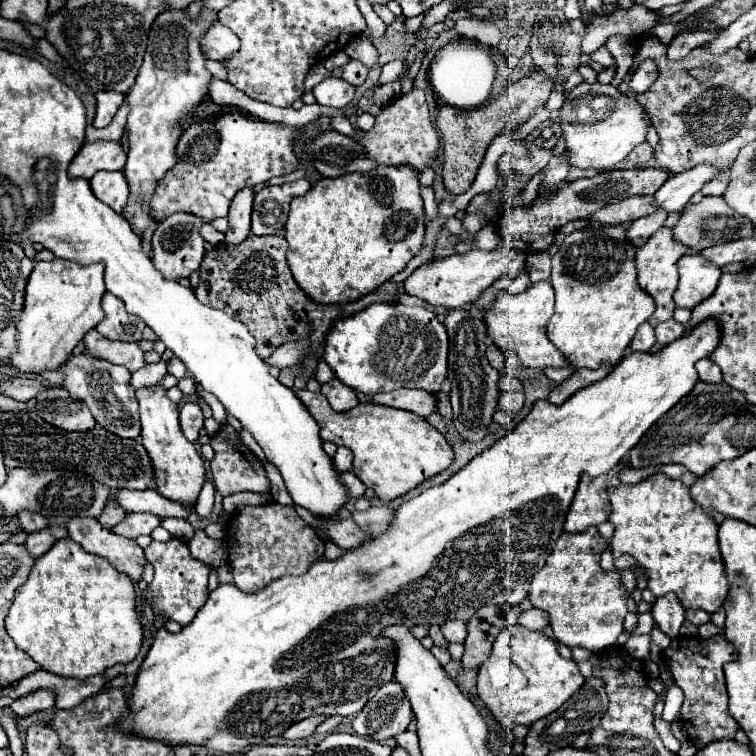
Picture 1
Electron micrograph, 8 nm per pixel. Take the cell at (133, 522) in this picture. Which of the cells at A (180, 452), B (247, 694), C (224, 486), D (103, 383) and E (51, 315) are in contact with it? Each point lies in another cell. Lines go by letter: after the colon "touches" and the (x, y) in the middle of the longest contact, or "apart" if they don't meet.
A: apart
B: apart
C: apart
D: apart
E: apart

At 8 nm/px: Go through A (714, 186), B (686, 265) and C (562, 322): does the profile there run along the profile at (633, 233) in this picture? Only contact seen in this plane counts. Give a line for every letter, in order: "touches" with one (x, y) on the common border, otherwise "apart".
A: apart
B: apart
C: touches (629, 240)

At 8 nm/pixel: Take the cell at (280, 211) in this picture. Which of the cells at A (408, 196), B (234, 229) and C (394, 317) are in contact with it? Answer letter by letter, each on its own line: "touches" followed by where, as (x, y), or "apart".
A: touches (289, 206)
B: touches (251, 212)
C: apart

